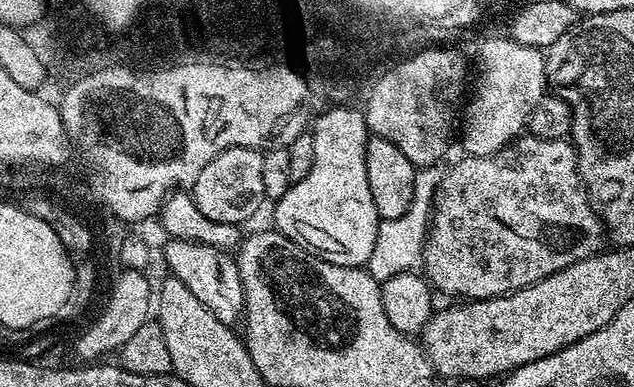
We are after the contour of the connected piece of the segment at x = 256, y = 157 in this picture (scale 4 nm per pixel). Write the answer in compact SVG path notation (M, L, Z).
M234 147L217 153L217 157L197 173L189 188L197 209L201 209L209 221L243 225L265 203L263 156L264 152L254 147Z

